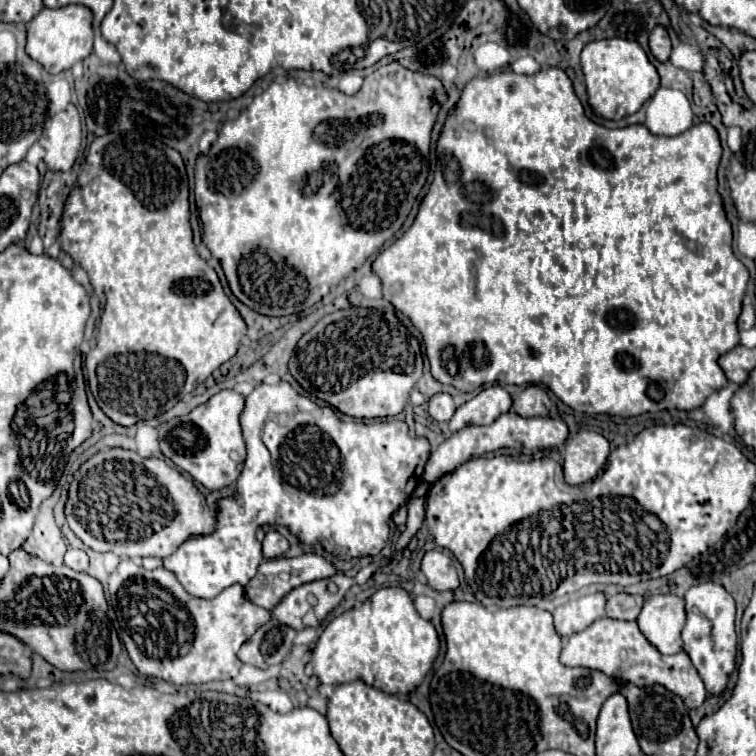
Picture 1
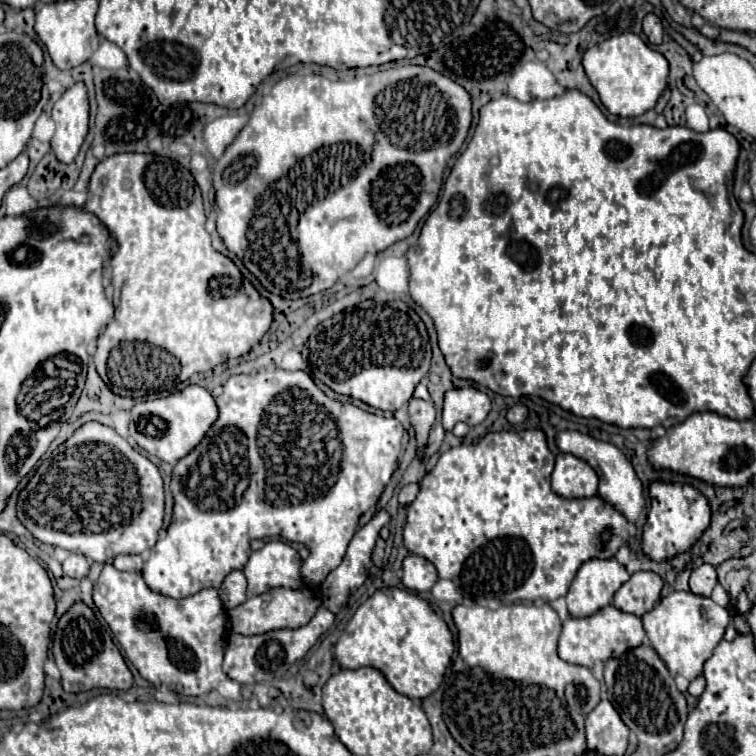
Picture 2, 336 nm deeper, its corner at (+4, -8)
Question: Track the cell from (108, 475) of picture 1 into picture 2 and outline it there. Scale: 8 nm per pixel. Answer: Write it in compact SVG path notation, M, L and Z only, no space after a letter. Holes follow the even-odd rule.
M87 422L55 448L51 458L43 460L33 472L27 486L17 492L17 518L45 544L81 552L95 562L105 562L117 554L145 554L153 548L163 524L163 496L161 474L149 458L139 454L113 428L99 422Z

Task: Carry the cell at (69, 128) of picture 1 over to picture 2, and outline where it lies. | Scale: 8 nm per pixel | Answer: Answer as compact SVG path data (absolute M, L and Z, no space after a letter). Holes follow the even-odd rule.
M83 82L71 86L53 104L53 120L57 130L51 138L51 148L61 162L71 164L89 132L89 98Z

